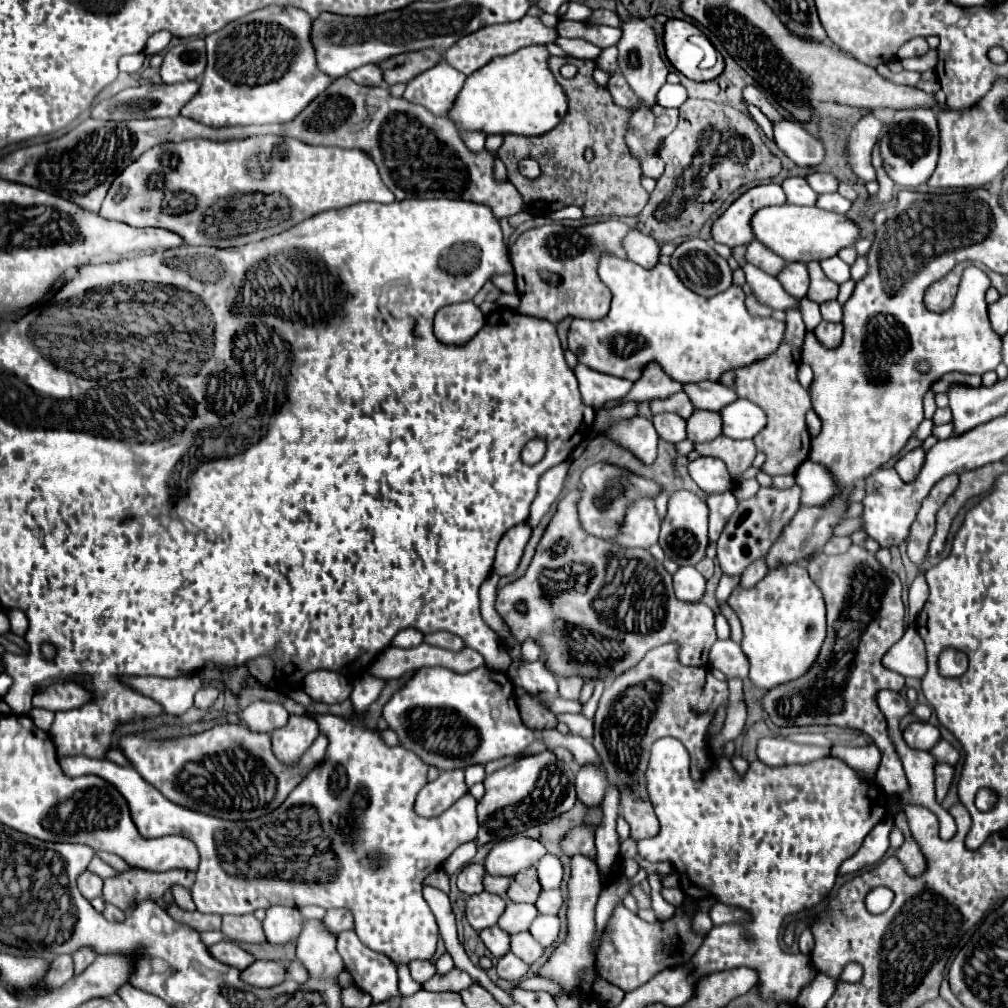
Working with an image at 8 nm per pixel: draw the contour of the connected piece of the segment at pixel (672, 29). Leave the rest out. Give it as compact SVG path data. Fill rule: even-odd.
M676 18L668 20L664 24L662 40L670 64L690 80L706 82L716 78L724 70L724 62L717 62L719 52L694 24L686 20L676 20ZM703 59L714 62L714 65L701 67L700 60Z

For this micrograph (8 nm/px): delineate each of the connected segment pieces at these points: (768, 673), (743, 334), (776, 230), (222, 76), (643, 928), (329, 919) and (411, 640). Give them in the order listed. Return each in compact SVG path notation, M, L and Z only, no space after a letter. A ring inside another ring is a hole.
M786 564L778 566L774 570L768 570L768 574L752 588L742 588L740 584L732 590L728 604L738 614L744 638L740 642L742 652L750 660L750 682L760 690L772 690L774 686L780 686L780 682L790 682L792 678L802 678L810 666L814 666L814 658L818 656L818 650L822 648L822 642L826 638L826 606L820 588L810 580L806 566L802 564Z
M602 252L600 256L600 262L598 262L598 276L600 280L610 288L612 292L612 306L610 306L610 314L606 314L602 320L574 320L570 330L568 330L568 348L578 356L578 360L582 364L586 364L588 368L596 370L596 372L604 372L604 374L612 374L612 376L622 376L626 380L636 381L640 378L640 372L642 368L650 362L650 360L656 360L660 362L660 365L663 366L664 372L668 376L674 378L677 382L688 383L688 382L700 382L700 381L717 381L720 378L720 374L724 374L726 370L732 370L732 368L738 368L738 366L746 366L746 364L752 364L756 360L762 360L766 358L768 354L772 354L778 344L782 342L782 336L784 336L784 322L778 322L778 320L772 320L772 318L752 318L748 312L746 312L746 306L744 306L744 292L740 286L730 286L728 292L722 292L722 294L716 294L712 298L702 298L700 294L688 290L680 278L676 276L676 272L668 266L668 264L656 264L654 268L646 270L630 260L624 260L624 258L618 258L614 256L612 252Z
M782 204L762 208L750 220L750 228L754 230L754 238L758 242L774 250L780 258L786 258L786 262L810 262L806 258L832 258L838 254L838 250L854 244L858 238L858 226L852 224L846 216L818 210L816 206L808 208Z
M266 6L250 16L238 18L220 32L206 36L208 66L198 94L180 110L180 116L196 120L210 128L250 126L250 124L282 124L294 120L318 94L322 94L332 78L316 68L314 48L310 44L312 18L294 6Z
M618 902L604 926L602 942L596 954L596 970L610 984L624 992L644 986L660 970L668 966L681 966L692 958L692 954L702 944L702 936L694 934L690 928L692 920L684 914L674 914L666 922L646 924L634 912L630 912L622 902Z
M328 910L324 922L332 934L340 934L342 930L354 928L354 916L350 914L350 910Z
M406 628L406 630L402 630L400 634L394 636L392 644L398 646L398 648L414 648L414 646L420 646L422 640L424 640L424 636L422 636L418 630Z

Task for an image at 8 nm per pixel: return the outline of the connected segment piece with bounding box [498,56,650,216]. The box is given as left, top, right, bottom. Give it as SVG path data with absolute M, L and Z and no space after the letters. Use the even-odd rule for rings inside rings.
M550 56L548 66L562 84L564 94L568 98L568 112L564 114L562 122L542 134L542 136L530 136L530 138L520 138L520 136L504 136L504 144L498 150L498 158L506 164L508 168L508 180L516 186L516 190L522 194L524 204L528 208L536 208L538 212L550 212L550 210L560 210L566 206L580 206L584 216L636 216L648 202L648 192L640 186L640 162L630 156L626 144L624 144L624 130L628 122L628 112L612 102L612 96L608 94L606 88L598 86L596 80L592 78L594 74L594 62L592 60L578 60L578 58L560 58L560 56ZM562 64L576 64L578 74L576 80L566 80L560 74ZM522 158L534 158L540 164L542 174L536 180L528 180L520 176L518 172L518 160Z

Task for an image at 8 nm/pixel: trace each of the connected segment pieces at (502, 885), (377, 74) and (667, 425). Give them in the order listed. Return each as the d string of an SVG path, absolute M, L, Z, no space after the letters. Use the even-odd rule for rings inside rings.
M490 874L484 876L484 890L486 890L486 892L504 896L508 884L510 884L510 878L504 878L504 876L490 876Z
M366 64L366 66L360 66L358 70L352 70L348 74L350 80L354 80L356 84L364 84L364 86L384 86L384 80L382 80L382 72L376 64Z
M656 414L654 428L658 436L670 444L676 444L686 438L686 420L678 414Z

